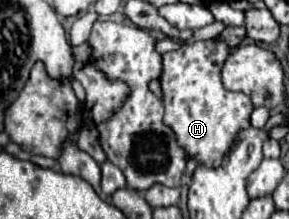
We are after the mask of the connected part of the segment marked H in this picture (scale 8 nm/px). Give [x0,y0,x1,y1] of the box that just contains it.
[162,27,252,167]

